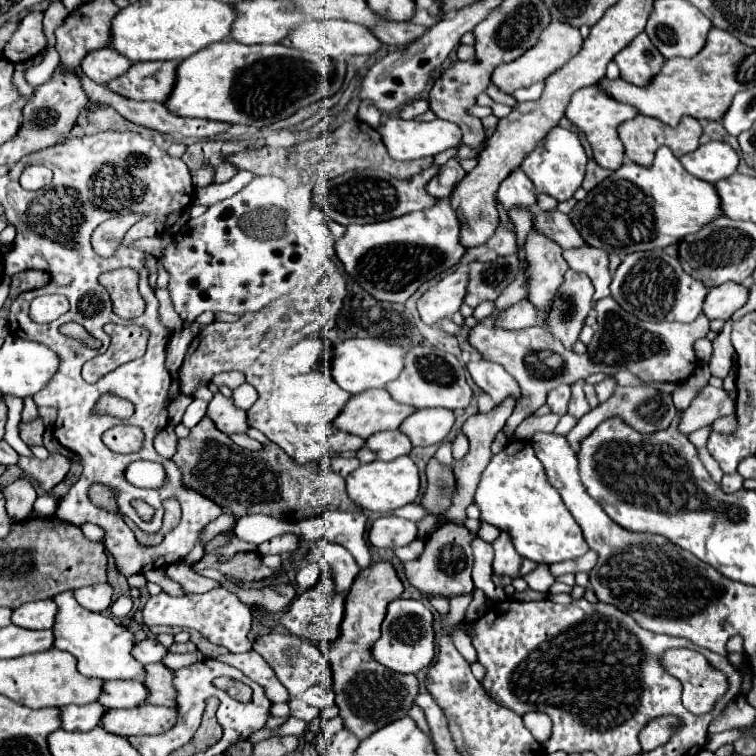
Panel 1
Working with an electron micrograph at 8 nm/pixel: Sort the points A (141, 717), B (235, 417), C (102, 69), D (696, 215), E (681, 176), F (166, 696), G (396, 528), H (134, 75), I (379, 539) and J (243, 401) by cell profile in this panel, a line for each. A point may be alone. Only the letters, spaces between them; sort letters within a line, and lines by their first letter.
A
B
C
D E
F
G I
H
J

